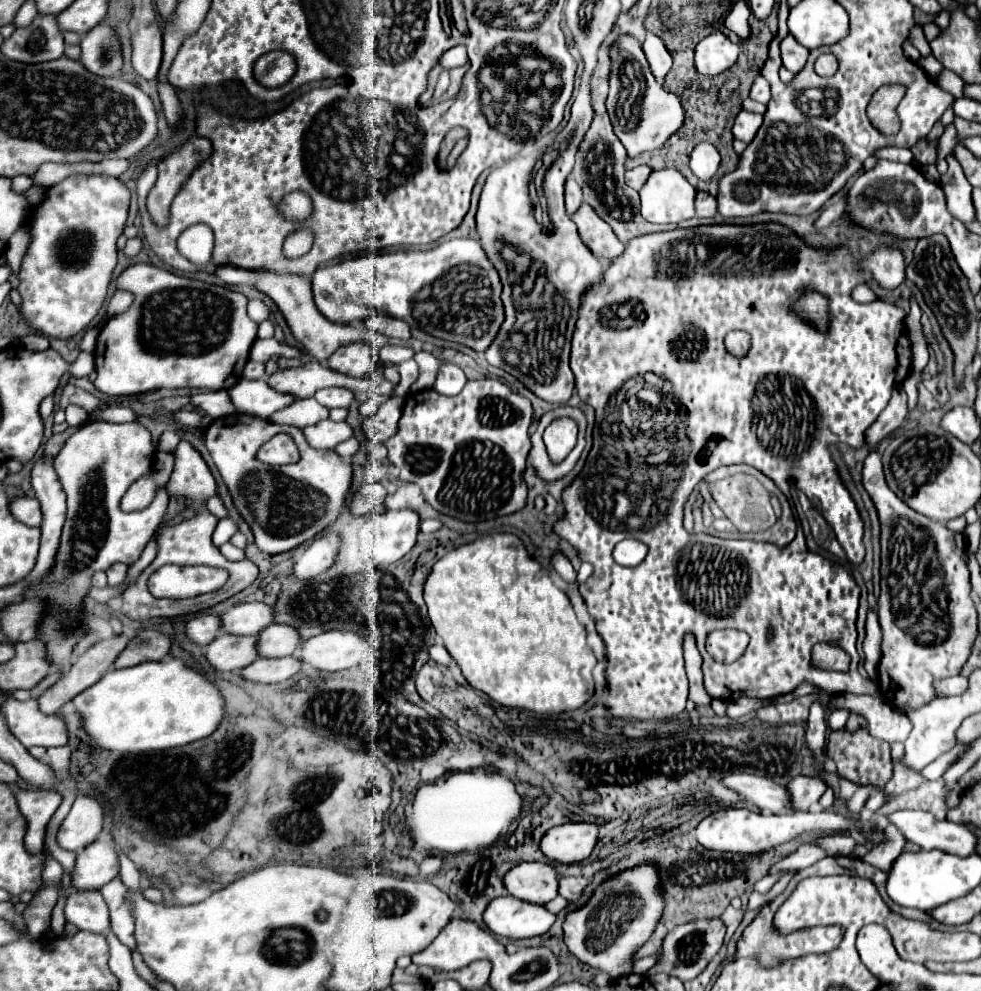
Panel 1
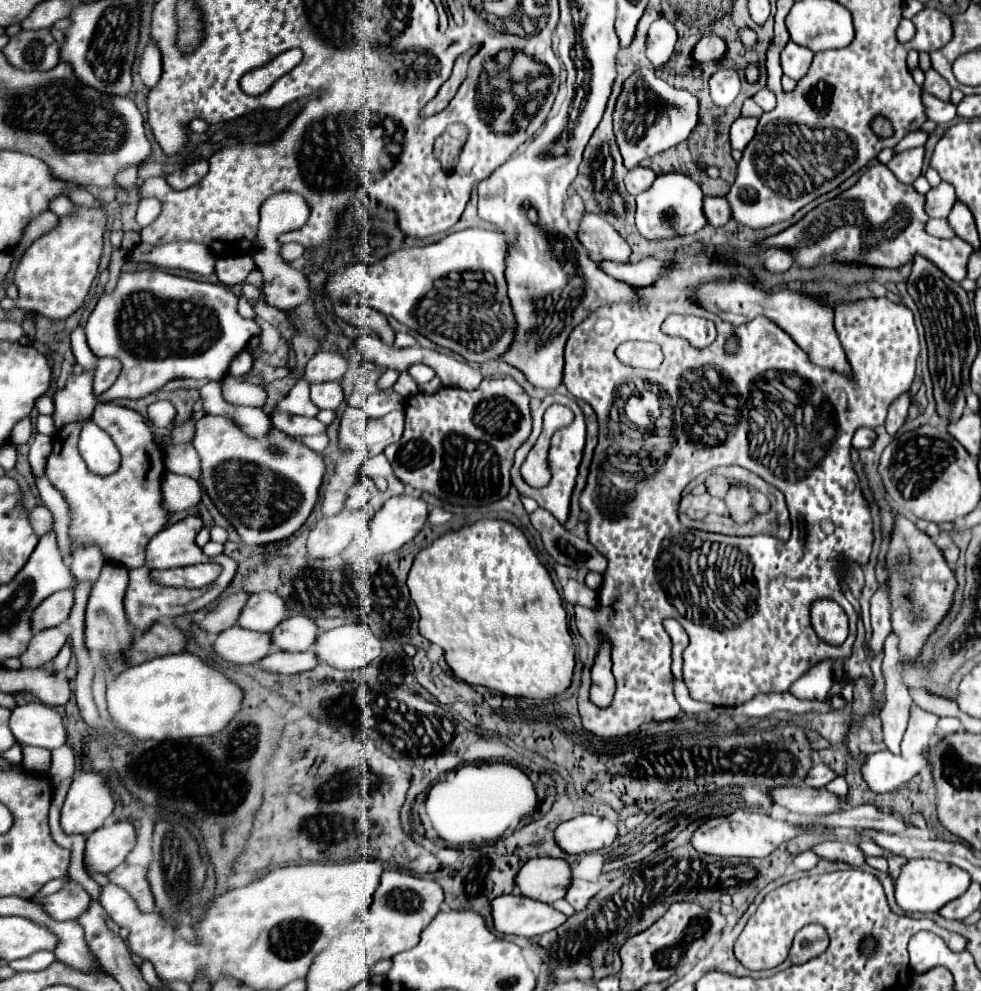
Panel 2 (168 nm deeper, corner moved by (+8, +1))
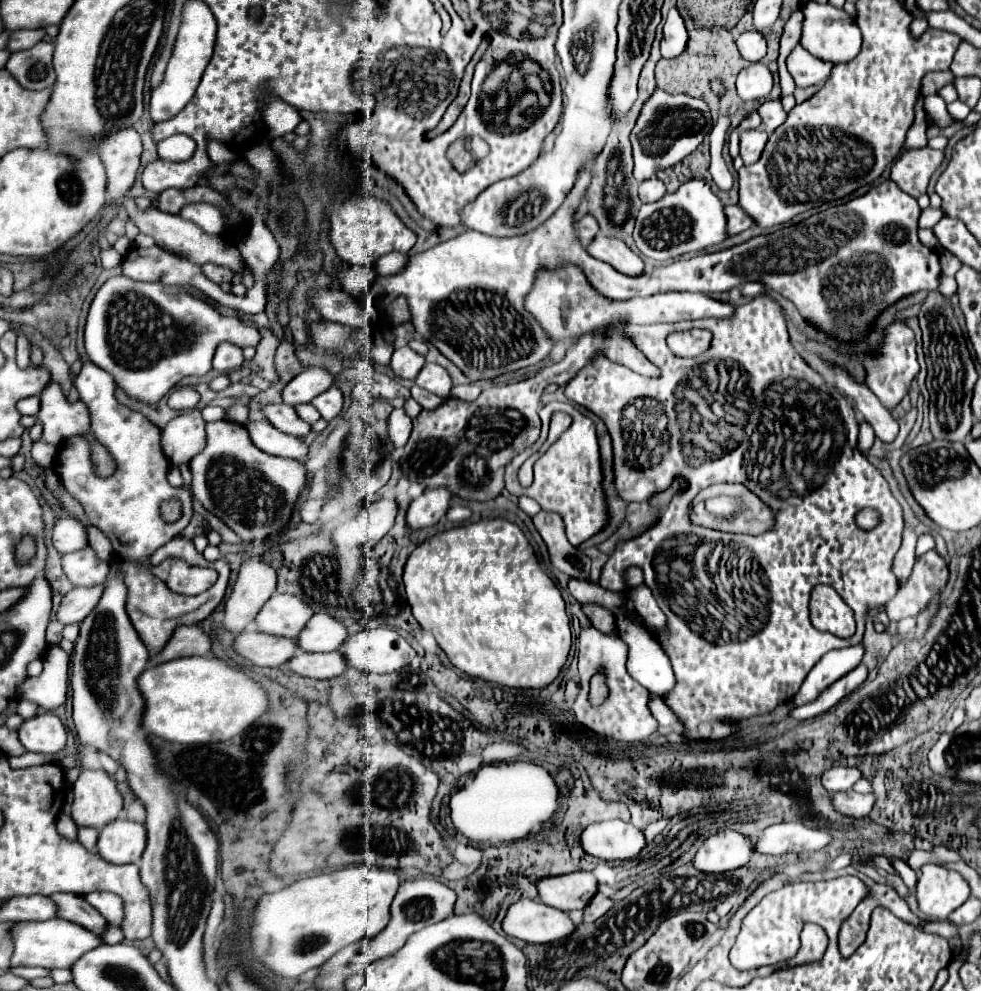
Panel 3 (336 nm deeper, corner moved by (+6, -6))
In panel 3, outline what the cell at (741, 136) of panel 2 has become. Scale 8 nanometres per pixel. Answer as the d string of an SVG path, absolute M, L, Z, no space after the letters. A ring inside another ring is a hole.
M763 128L741 132L741 158L745 164L755 164L767 144L769 134Z

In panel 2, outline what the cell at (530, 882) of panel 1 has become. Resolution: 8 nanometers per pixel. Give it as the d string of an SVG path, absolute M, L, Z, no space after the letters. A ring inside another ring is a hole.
M537 857L529 859L515 875L515 887L525 897L553 903L563 899L571 881L571 869L565 859Z

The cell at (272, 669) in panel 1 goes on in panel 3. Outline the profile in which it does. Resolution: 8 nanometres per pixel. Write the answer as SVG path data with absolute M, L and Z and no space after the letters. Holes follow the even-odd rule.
M299 652L285 664L291 672L307 678L335 678L347 670L347 660L341 652Z

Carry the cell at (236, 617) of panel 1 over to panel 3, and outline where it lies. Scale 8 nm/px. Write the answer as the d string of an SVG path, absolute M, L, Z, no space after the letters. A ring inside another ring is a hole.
M275 594L269 598L265 608L261 608L261 612L255 618L255 624L259 632L297 638L311 616L313 610L297 596Z

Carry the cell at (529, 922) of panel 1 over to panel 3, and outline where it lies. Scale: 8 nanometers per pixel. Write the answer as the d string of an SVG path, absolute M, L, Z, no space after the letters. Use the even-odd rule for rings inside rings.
M519 900L507 910L503 930L507 936L523 942L547 944L573 934L575 924L569 914L541 904L539 900Z

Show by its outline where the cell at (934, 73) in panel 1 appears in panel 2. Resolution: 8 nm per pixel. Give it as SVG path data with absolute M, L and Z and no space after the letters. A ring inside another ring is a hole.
M935 69L925 71L923 89L925 89L927 93L931 93L933 97L945 101L945 103L949 103L949 99L951 99L951 87L949 87L949 83L947 83Z

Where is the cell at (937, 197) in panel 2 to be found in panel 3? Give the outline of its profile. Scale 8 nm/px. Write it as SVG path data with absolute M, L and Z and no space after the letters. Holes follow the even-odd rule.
M925 208L921 212L921 216L919 216L919 228L933 228L941 218L943 218L943 212L941 210Z

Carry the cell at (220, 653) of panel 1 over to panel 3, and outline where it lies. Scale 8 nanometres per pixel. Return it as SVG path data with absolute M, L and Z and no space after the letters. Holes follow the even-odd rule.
M241 632L235 640L235 650L257 666L281 666L299 650L295 638L269 636L263 632Z

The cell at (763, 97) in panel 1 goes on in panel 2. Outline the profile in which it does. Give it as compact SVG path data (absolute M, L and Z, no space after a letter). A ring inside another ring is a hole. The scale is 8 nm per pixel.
M763 87L759 89L755 95L753 95L753 101L763 109L763 111L771 111L775 107L775 93L769 89L769 87Z

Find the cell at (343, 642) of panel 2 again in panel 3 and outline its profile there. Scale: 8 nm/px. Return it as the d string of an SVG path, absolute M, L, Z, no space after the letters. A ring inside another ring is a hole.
M365 628L363 632L349 636L341 652L349 660L351 668L375 674L401 670L417 656L411 644L391 628Z

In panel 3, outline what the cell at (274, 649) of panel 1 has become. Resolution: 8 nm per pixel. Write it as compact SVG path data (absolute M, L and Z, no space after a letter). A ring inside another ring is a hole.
M319 612L301 630L297 644L305 652L333 652L343 646L347 636L347 628L341 620Z

